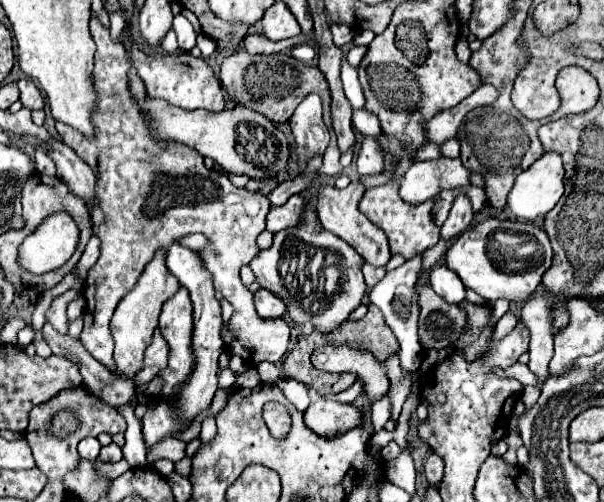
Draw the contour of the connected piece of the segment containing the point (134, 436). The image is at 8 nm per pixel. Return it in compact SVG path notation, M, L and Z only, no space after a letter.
M123 404L123 406L117 406L115 410L125 418L127 423L128 433L125 433L125 446L122 447L124 458L131 468L145 468L148 465L147 450L143 440L141 421L133 414L135 406Z

